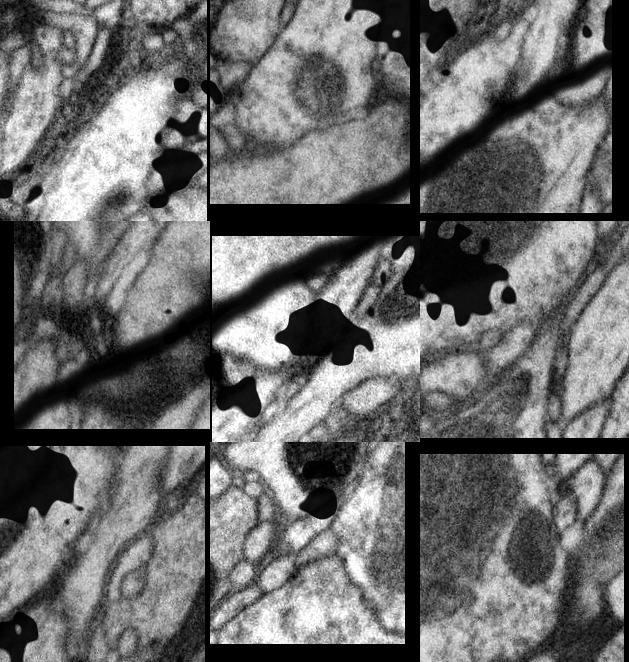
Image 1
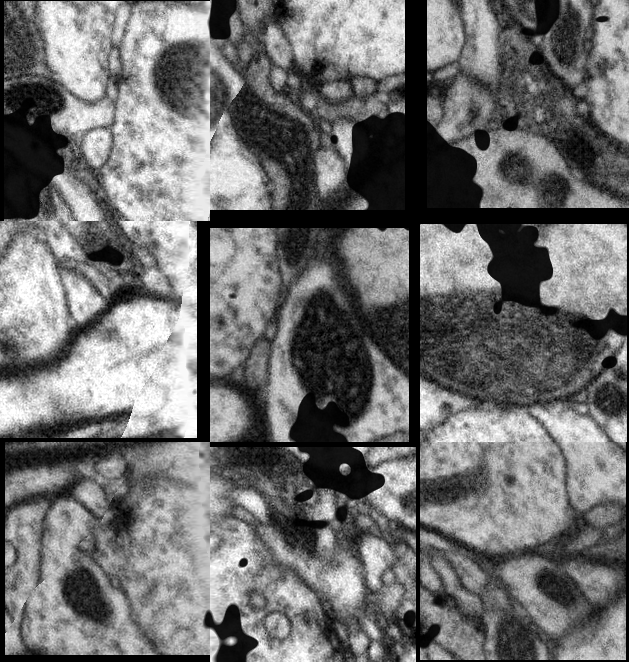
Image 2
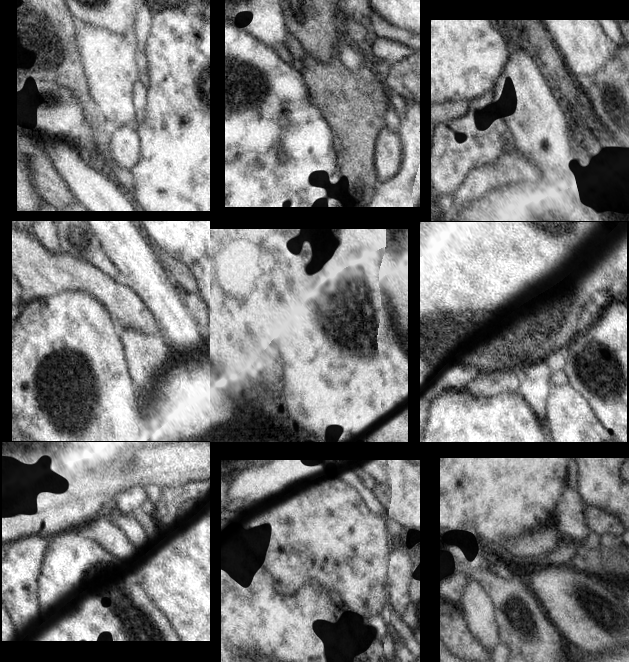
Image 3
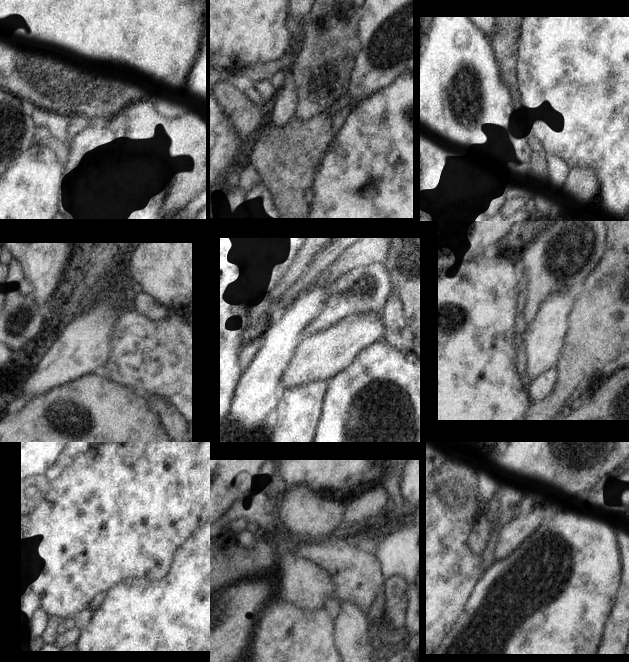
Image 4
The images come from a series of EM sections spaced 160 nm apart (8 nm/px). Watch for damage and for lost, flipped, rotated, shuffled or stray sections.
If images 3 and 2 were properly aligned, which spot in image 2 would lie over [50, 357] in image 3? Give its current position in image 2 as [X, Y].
[9, 330]

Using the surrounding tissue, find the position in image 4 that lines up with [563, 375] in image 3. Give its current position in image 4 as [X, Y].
[38, 132]

